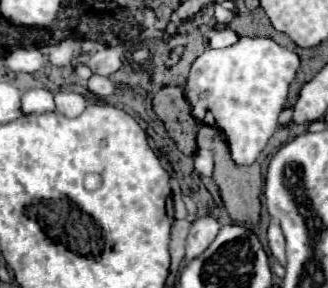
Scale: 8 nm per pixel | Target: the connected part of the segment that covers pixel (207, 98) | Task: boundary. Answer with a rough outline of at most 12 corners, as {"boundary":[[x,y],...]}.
{"boundary":[[270,37],[206,49],[184,95],[238,167],[276,131],[296,53]]}

